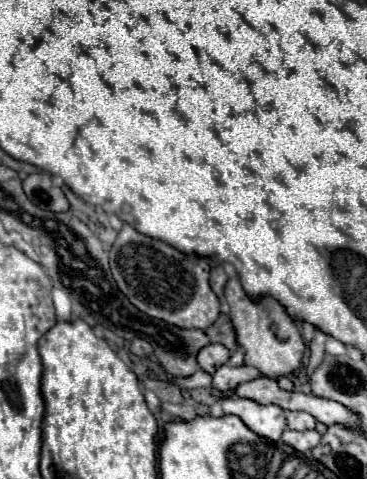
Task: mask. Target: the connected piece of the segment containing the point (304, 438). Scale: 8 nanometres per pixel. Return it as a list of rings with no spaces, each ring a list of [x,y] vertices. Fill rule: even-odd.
[[[285,430],[283,432],[283,442],[291,444],[297,452],[309,452],[311,448],[315,448],[321,440],[321,434],[317,430],[305,430],[305,432],[297,432],[297,430]]]

